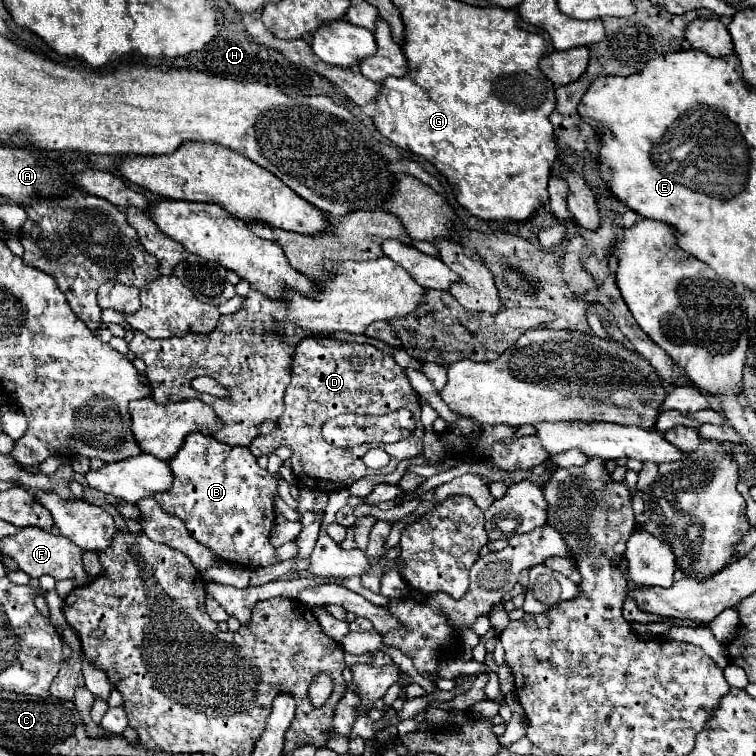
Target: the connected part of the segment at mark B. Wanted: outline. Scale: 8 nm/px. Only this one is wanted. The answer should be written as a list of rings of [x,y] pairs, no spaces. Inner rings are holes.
[[[190,433],[184,445],[180,447],[178,455],[170,461],[170,467],[174,473],[172,489],[154,495],[162,511],[184,521],[188,533],[198,543],[212,549],[222,561],[230,565],[254,569],[276,563],[276,555],[274,555],[276,549],[270,543],[270,529],[276,517],[272,515],[272,499],[278,495],[278,473],[270,475],[268,469],[262,469],[248,447],[230,447],[226,443],[220,443],[212,435],[204,435],[204,433]]]

